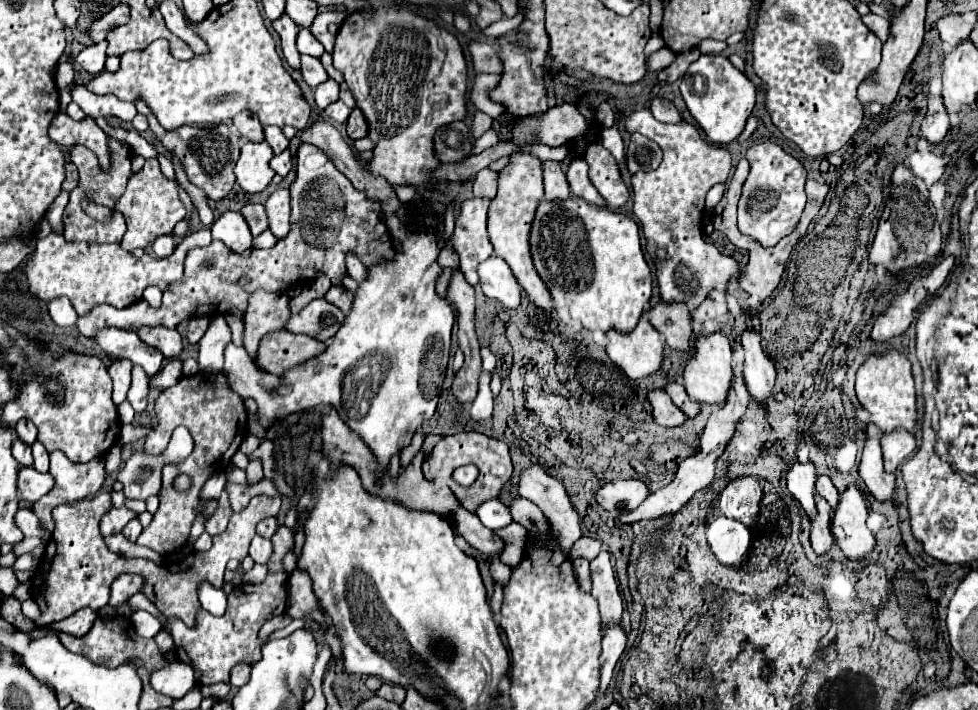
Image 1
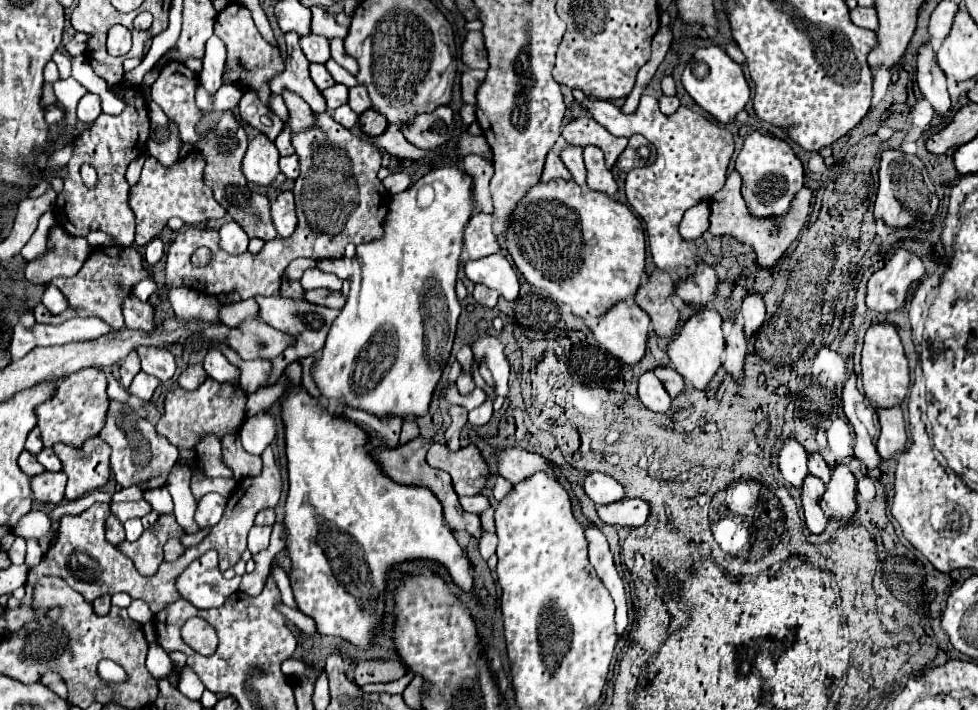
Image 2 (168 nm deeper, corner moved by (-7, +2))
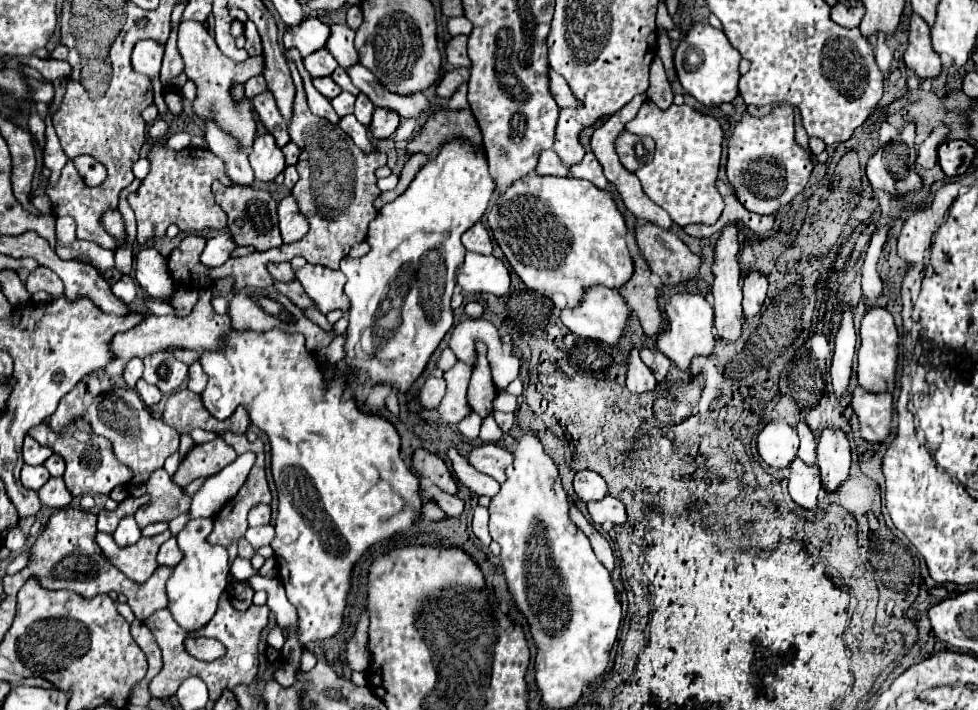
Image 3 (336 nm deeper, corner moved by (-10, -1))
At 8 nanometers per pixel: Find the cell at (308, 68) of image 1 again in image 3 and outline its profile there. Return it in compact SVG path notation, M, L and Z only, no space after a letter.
M330 76L320 78L320 80L312 78L312 84L314 84L314 88L318 88L318 90L320 90L320 94L324 94L326 98L334 98L334 96L338 96L338 94L342 92L342 90L336 86L336 82L334 82Z

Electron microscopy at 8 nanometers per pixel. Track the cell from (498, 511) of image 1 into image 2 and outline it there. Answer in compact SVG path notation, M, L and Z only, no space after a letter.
M473 495L473 497L459 497L459 503L465 511L473 513L483 513L489 507L489 499L483 495Z

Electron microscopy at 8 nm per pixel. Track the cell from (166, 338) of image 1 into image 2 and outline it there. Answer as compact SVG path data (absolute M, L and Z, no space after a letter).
M129 295L123 299L121 309L123 309L123 317L125 317L125 327L143 329L143 331L153 329L153 325L155 325L153 307L149 303L143 303L137 297Z

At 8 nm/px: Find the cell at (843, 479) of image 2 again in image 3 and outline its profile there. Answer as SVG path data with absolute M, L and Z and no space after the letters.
M824 428L818 440L818 468L822 474L822 488L834 494L850 474L850 446L840 430Z

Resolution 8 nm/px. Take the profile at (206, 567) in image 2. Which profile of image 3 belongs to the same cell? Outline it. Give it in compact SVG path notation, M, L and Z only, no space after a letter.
M196 518L176 535L177 543L184 552L184 560L174 568L174 574L168 578L166 592L168 592L168 608L174 620L186 630L198 630L212 620L218 606L218 598L226 588L228 553L223 546L210 546L207 542L213 527L212 518Z

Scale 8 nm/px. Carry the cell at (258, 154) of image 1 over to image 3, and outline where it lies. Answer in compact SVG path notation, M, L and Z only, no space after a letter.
M268 132L256 136L250 152L250 166L254 170L254 178L260 182L274 180L286 168L284 154Z

